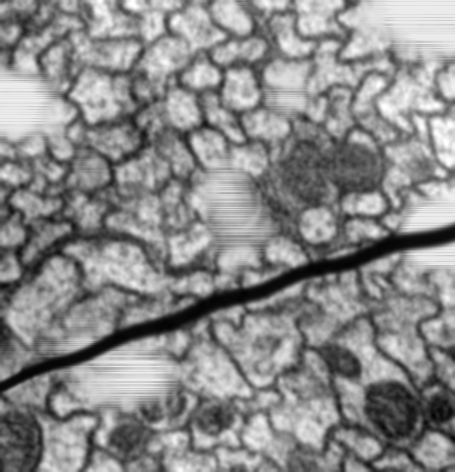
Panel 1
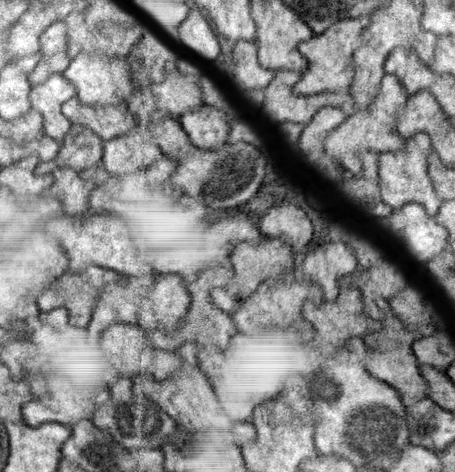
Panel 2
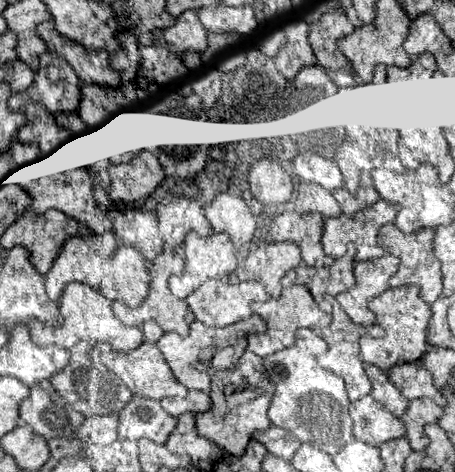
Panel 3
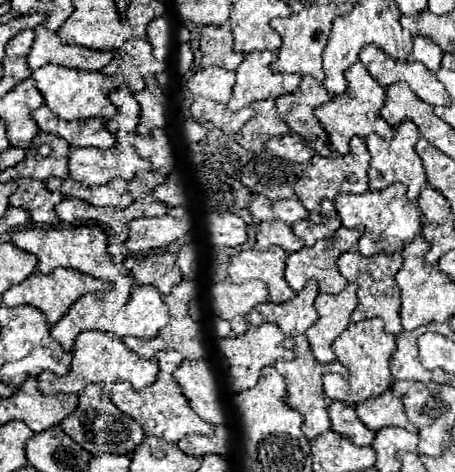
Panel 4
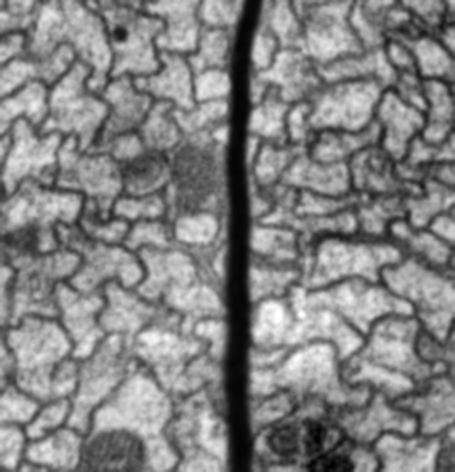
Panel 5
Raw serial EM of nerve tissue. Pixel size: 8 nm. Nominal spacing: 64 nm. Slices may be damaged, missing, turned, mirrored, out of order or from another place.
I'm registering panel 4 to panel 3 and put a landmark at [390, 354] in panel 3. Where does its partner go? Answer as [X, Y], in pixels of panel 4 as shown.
[354, 386]

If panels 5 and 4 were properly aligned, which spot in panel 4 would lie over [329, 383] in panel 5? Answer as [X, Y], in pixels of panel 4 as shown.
[82, 374]

